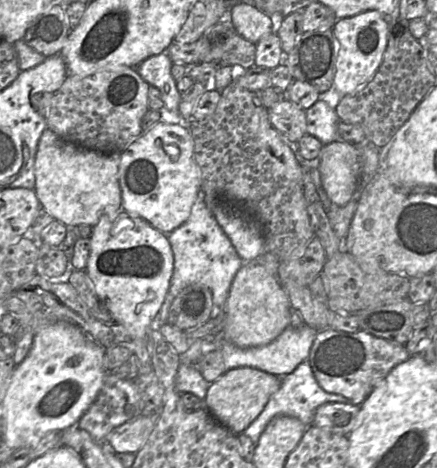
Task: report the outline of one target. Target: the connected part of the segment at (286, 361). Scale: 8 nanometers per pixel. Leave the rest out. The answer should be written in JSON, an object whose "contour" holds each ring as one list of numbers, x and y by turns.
{"contour":[[307,324,298,328,290,325,269,344,251,348,242,348,224,338,218,338,218,350,222,353,227,370,238,367,253,367,283,377,293,372,304,360,309,359,310,349,317,332,318,330]]}

